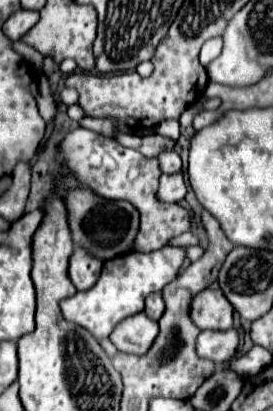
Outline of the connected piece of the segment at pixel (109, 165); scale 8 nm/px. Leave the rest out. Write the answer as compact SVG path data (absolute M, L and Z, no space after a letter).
M75 129L67 133L61 143L61 151L57 157L59 163L67 163L71 173L83 183L83 187L99 193L107 199L125 199L135 209L139 209L140 227L135 238L135 251L151 253L163 249L173 237L191 231L189 211L179 203L159 203L157 189L161 169L157 159L147 159L141 153L133 153L133 149L119 145L115 139L107 139L89 129Z

